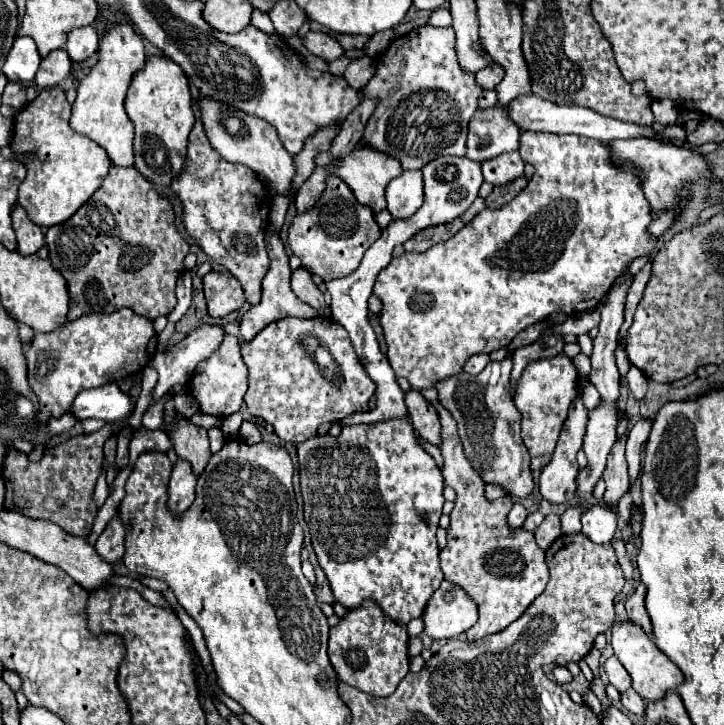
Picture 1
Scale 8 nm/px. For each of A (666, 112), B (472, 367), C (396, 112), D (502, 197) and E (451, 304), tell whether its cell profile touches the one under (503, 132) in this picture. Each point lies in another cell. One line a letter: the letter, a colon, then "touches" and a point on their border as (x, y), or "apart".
A: apart
B: apart
C: touches (467, 131)
D: apart
E: touches (518, 140)

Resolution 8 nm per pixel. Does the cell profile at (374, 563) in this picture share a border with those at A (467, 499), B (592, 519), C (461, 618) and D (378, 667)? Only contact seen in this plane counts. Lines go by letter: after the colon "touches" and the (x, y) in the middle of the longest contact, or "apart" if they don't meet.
A: touches (439, 565)
B: apart
C: touches (430, 598)
D: touches (381, 610)

